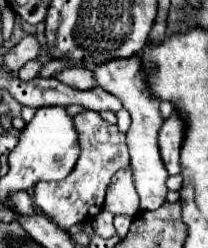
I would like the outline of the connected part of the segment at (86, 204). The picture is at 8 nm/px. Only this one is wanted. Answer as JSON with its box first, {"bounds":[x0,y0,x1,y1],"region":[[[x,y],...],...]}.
{"bounds":[33,111,129,231],"region":[[[85,111],[75,115],[75,129],[81,143],[81,157],[73,173],[57,183],[41,181],[33,191],[33,203],[63,231],[69,231],[77,223],[95,219],[95,215],[103,209],[103,199],[111,177],[129,165],[125,133],[121,133],[117,125],[103,121],[95,111]]]}

